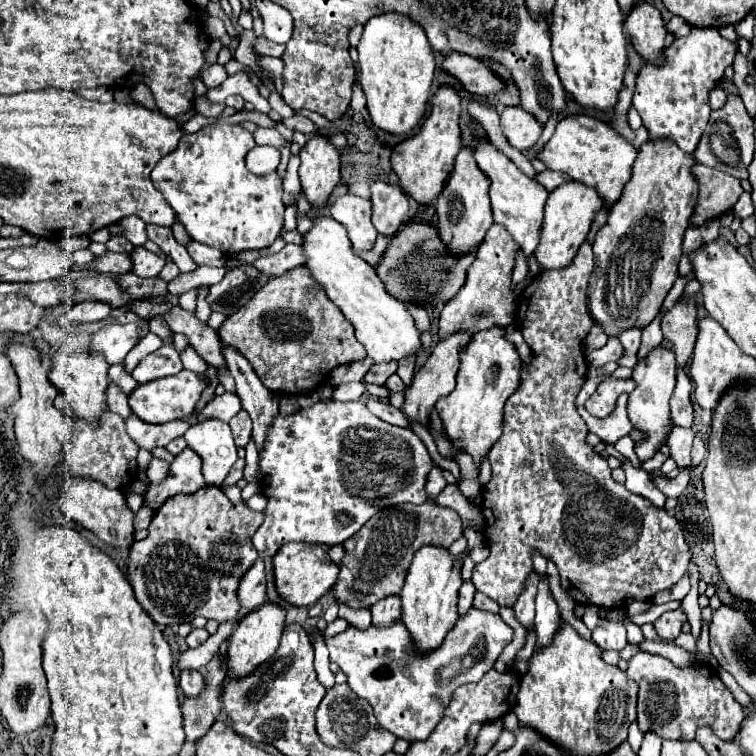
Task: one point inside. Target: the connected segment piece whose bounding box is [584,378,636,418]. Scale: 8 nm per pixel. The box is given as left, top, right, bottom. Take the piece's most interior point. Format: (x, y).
(601, 403)

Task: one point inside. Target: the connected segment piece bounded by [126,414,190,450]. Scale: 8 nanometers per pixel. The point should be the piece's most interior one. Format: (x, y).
(149, 436)

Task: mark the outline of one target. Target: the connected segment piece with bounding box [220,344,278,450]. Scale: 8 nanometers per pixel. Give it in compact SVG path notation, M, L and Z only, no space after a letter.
M222 344L222 356L226 360L226 366L230 368L234 380L236 380L236 392L242 400L242 408L250 414L254 422L252 438L262 448L262 440L266 434L266 428L270 426L270 420L274 418L274 412L278 412L278 398L274 392L270 392L262 380L256 376L248 360L232 346Z

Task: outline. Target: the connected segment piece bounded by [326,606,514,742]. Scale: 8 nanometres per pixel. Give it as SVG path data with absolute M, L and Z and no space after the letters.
M472 606L458 618L444 642L432 652L416 652L414 640L402 620L396 620L386 628L372 624L368 630L358 630L348 626L342 634L328 638L326 644L330 660L346 674L348 688L374 708L378 726L398 738L416 742L426 740L438 726L444 710L452 702L454 690L482 680L512 638L514 630L500 614Z

